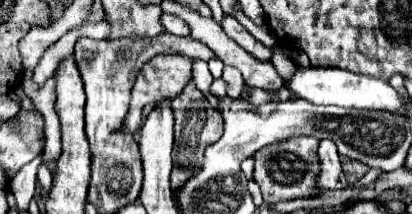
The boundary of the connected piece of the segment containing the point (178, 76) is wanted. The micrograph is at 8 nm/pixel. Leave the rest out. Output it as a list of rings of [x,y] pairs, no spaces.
[[[157,55],[149,63],[145,63],[145,67],[139,71],[137,81],[133,85],[131,107],[127,111],[127,123],[123,123],[123,131],[131,133],[131,135],[137,133],[139,127],[141,127],[141,109],[147,103],[155,103],[155,101],[179,95],[189,79],[191,79],[191,59],[189,57],[183,57],[183,55]]]

